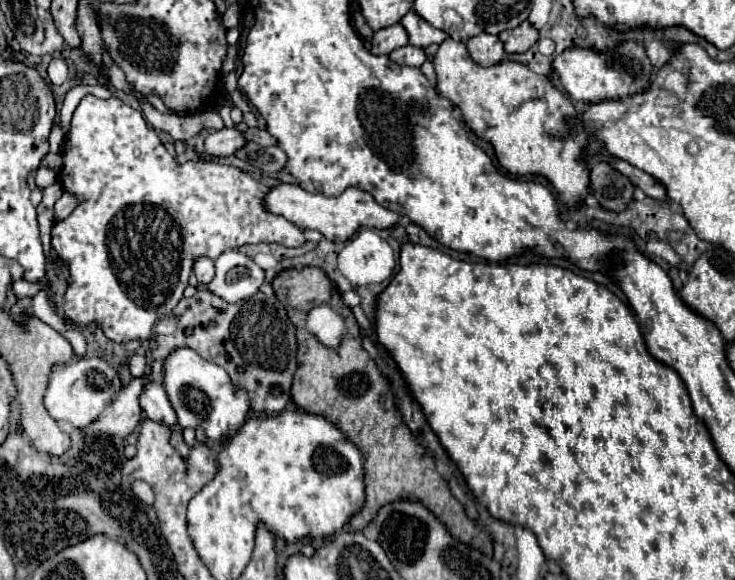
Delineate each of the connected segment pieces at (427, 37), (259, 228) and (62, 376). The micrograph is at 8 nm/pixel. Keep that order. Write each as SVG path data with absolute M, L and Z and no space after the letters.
M412 10L406 14L406 18L402 18L400 24L408 32L410 44L416 46L416 48L426 48L430 44L440 44L446 38L446 34L442 34L442 30L434 30L426 20L418 18L418 14L414 14Z
M84 96L82 98L78 108L74 110L70 130L68 130L68 134L64 138L62 158L64 158L64 168L62 168L62 174L60 174L60 182L62 182L64 190L76 194L82 200L66 220L56 222L54 228L52 228L52 248L56 250L56 254L62 260L68 262L68 270L70 270L70 286L66 290L62 310L66 314L66 318L70 318L76 324L90 324L90 322L98 324L102 328L104 336L110 338L112 342L120 344L120 342L128 342L128 340L136 340L136 338L154 338L154 326L156 326L154 318L158 314L156 308L174 308L178 304L178 300L182 298L184 288L188 286L188 276L192 274L192 268L194 268L194 254L196 254L196 260L200 256L218 258L224 250L240 248L244 244L258 244L258 242L272 244L272 242L276 242L276 244L282 244L286 248L300 248L306 242L304 230L300 226L296 226L296 224L288 222L286 218L276 216L276 214L266 210L264 196L270 192L268 184L264 184L260 180L254 180L252 176L248 176L246 172L242 172L236 166L214 164L214 162L208 162L208 160L202 160L202 158L190 160L186 164L178 164L168 154L168 150L162 146L158 132L152 126L148 130L148 124L146 124L144 116L138 110L126 106L118 98L110 98L110 100L100 100L96 96Z
M80 358L52 370L44 404L56 422L70 422L76 428L86 428L88 424L98 420L98 416L110 402L114 402L120 390L120 376L104 358Z

